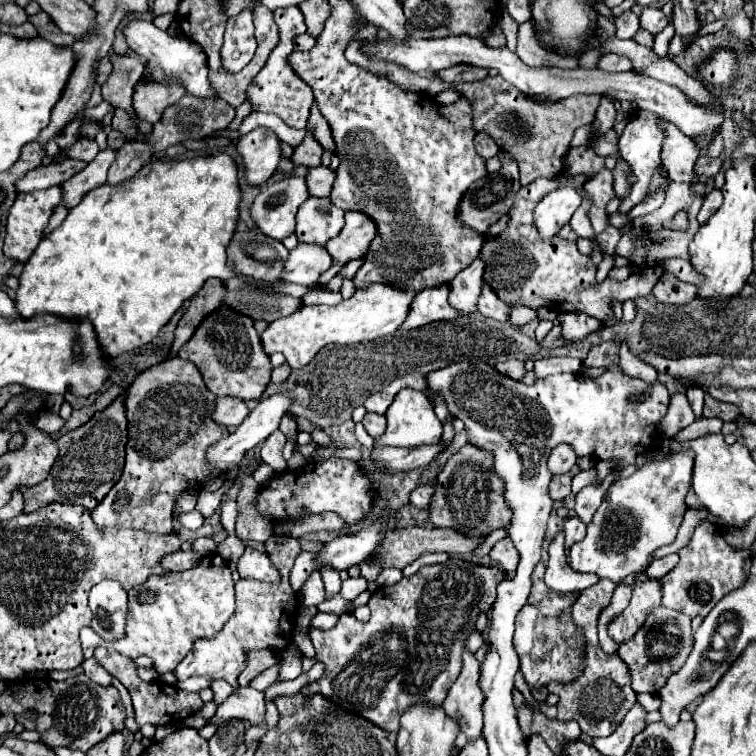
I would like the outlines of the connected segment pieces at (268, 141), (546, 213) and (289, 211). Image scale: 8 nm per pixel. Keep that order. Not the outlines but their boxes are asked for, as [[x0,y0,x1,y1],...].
[[234,128,280,186],[534,188,582,240],[250,176,306,240]]

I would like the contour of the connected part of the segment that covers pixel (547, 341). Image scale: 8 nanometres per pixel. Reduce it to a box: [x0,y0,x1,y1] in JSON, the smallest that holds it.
[542,326,566,348]

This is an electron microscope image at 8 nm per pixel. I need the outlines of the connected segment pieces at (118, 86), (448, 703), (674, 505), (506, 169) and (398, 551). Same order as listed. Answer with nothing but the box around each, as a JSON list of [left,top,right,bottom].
[[102,50,144,120],[442,652,482,742],[570,452,694,584],[460,154,520,234],[368,528,484,570]]

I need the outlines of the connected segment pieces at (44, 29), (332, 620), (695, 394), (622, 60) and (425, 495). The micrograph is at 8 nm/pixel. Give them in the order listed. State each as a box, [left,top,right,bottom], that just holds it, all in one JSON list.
[[28,12,74,46],[311,612,339,629],[686,386,704,418],[600,54,632,72],[410,484,434,510]]

